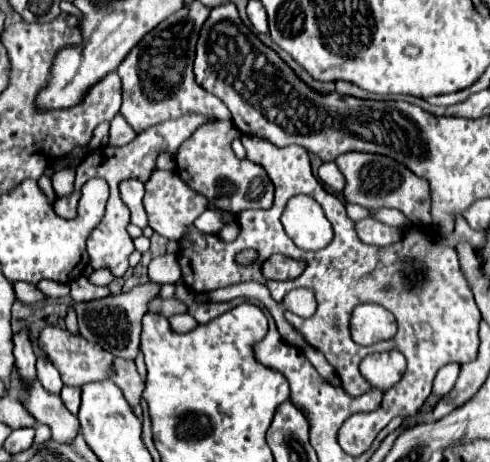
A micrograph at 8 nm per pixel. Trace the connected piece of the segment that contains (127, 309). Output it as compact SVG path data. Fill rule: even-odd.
M148 282L148 284L138 284L130 292L122 294L110 294L106 298L98 298L92 302L80 302L74 304L74 310L78 314L78 324L80 324L80 334L94 342L100 344L104 350L112 352L118 358L134 360L138 356L138 344L140 344L140 332L142 332L142 316L148 312L148 302L160 294L160 284Z

